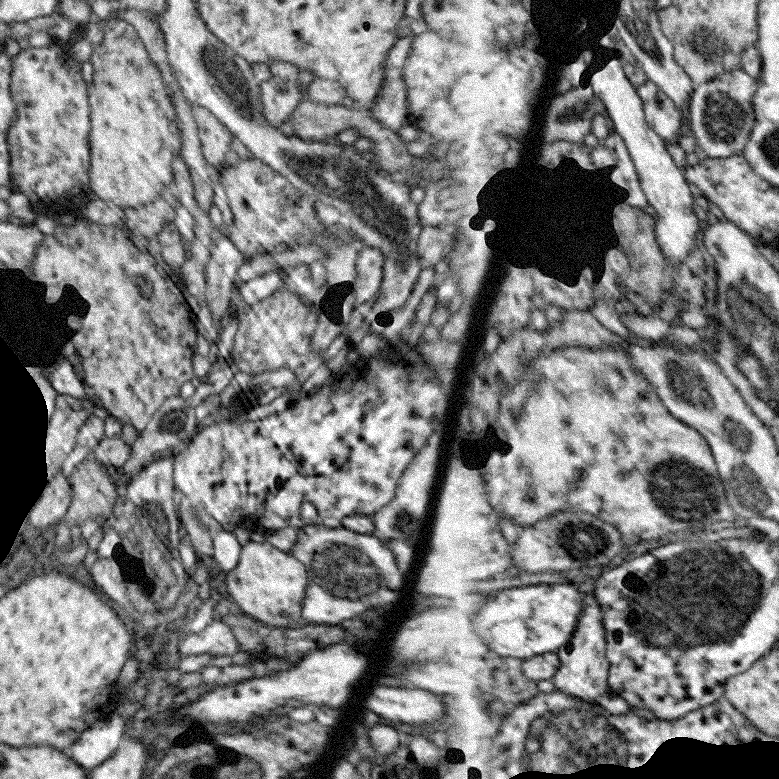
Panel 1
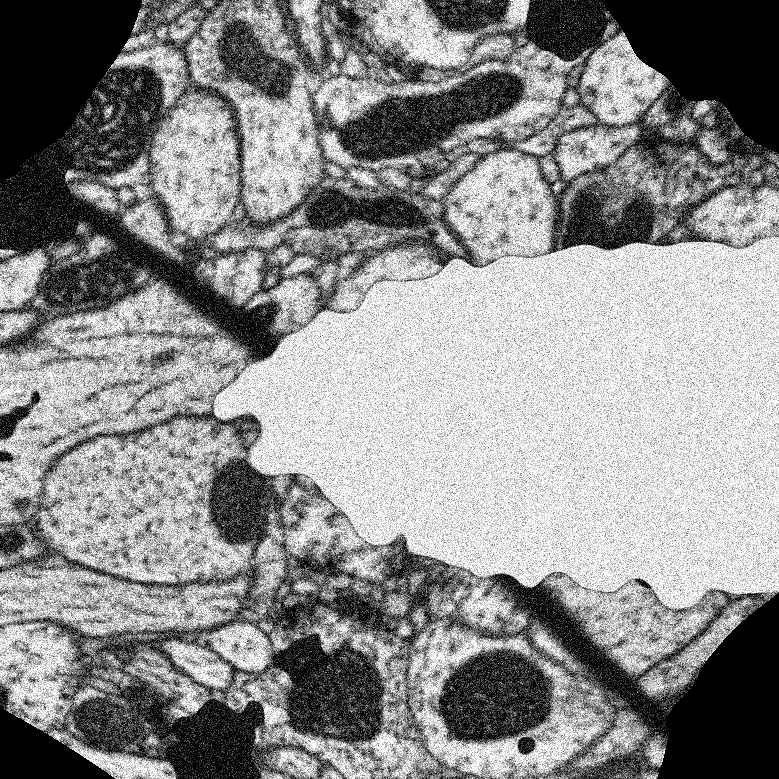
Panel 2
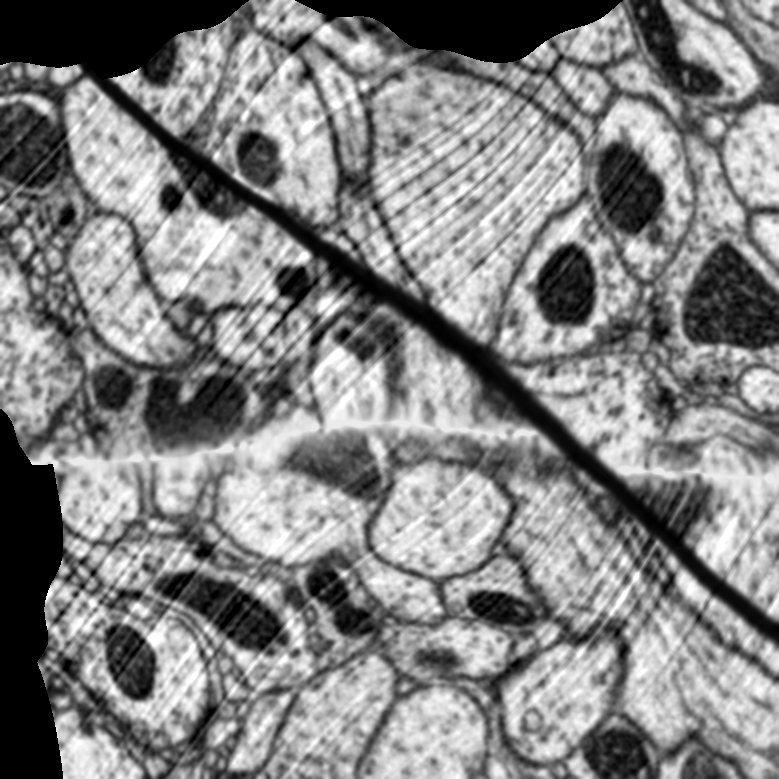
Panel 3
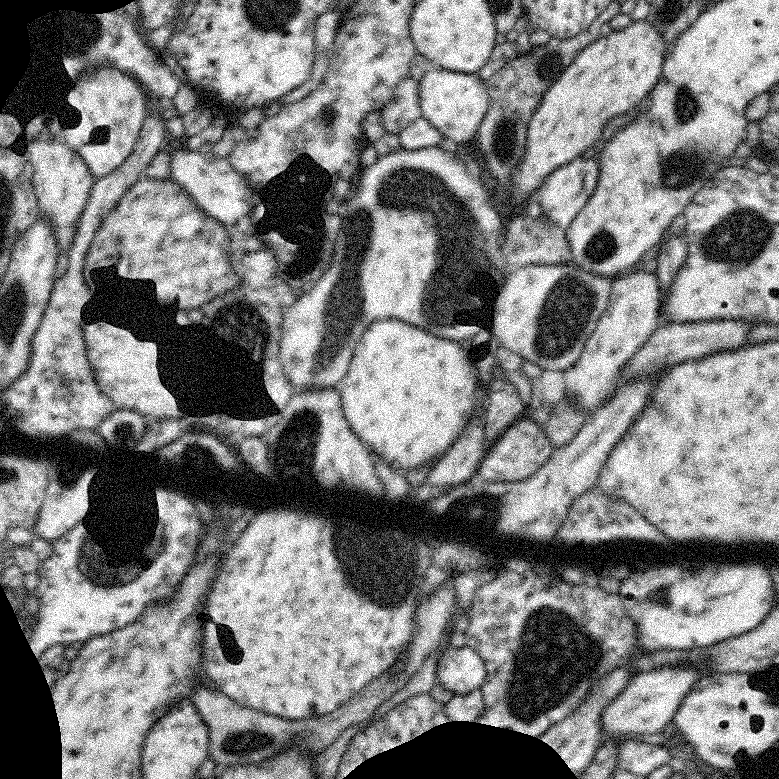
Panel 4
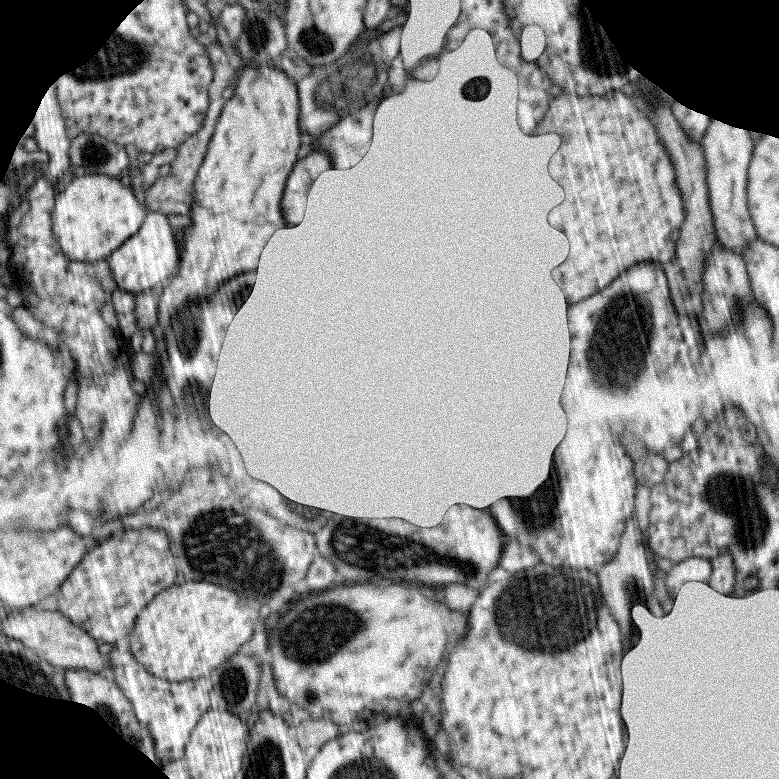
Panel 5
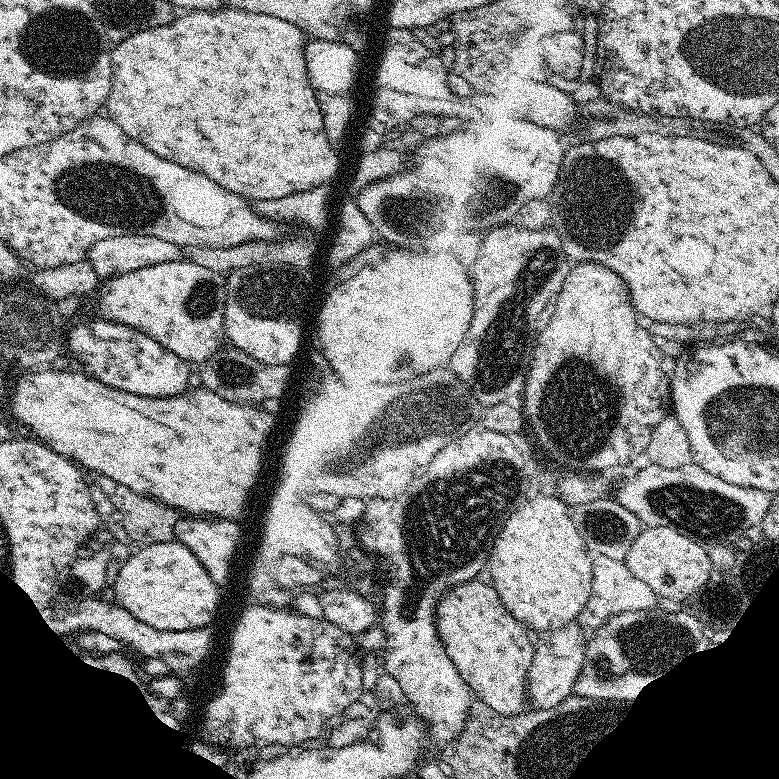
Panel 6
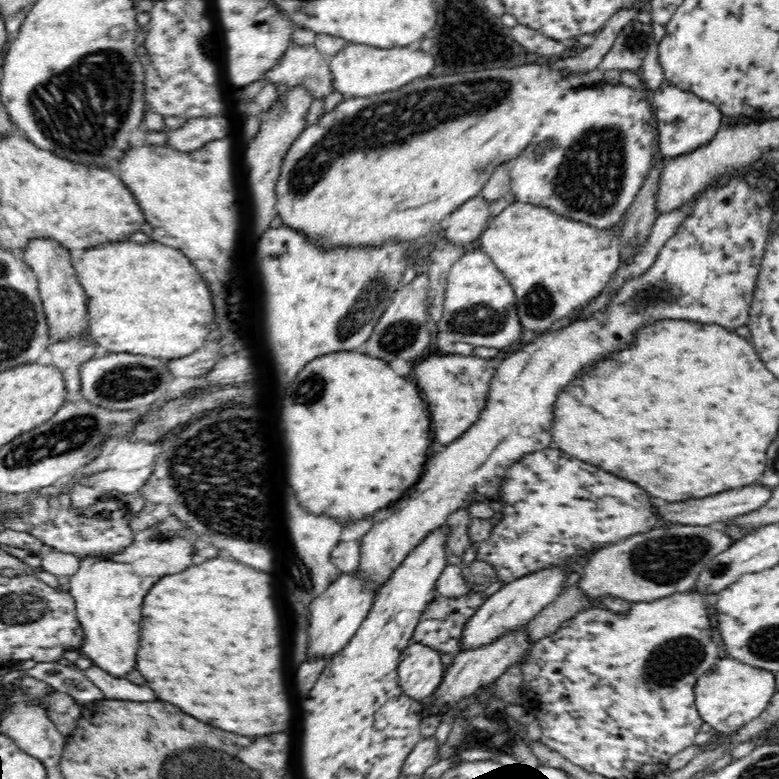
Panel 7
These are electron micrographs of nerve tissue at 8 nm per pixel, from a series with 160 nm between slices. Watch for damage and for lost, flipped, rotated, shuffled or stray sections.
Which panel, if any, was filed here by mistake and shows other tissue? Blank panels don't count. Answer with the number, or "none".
1

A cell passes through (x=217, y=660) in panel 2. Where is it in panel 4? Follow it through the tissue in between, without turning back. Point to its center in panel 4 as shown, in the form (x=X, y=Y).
(x=464, y=711)

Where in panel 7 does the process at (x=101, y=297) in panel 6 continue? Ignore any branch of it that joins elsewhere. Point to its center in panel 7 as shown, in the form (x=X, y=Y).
(x=554, y=265)

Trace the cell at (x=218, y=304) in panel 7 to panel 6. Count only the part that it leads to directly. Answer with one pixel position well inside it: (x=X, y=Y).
(x=438, y=532)

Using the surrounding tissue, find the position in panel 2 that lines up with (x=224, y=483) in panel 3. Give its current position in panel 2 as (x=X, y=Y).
(x=537, y=183)

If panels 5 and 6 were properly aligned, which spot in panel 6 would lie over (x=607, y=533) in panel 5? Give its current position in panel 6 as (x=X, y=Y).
(x=515, y=130)

